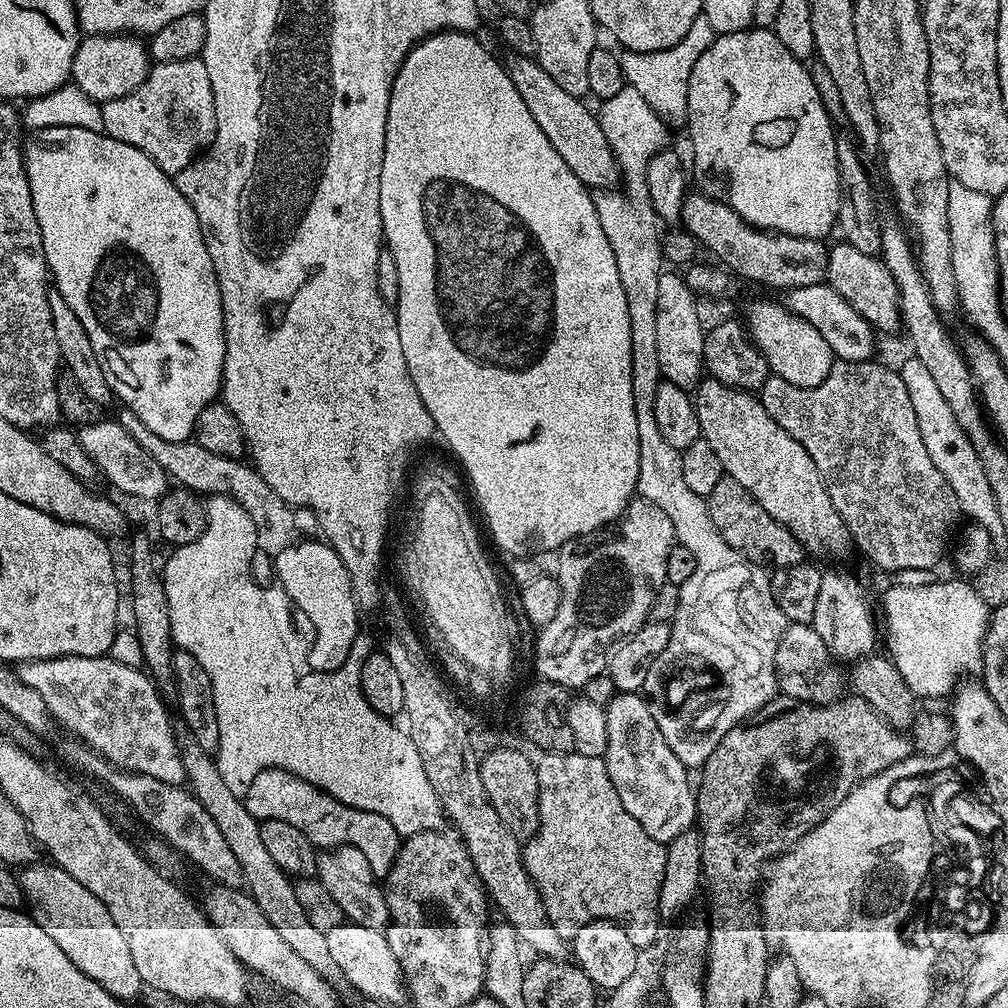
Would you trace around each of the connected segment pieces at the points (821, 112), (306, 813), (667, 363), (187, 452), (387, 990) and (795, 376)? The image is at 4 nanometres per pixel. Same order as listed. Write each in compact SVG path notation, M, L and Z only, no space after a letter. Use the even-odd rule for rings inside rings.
M755 26L742 31L731 32L725 36L717 35L716 39L712 41L712 45L702 54L702 58L698 58L698 62L694 62L694 74L690 74L690 94L688 95L688 122L686 125L686 133L692 139L692 164L696 167L696 172L709 184L711 191L716 194L728 191L726 202L736 211L746 223L752 224L756 228L767 228L773 232L785 232L787 236L801 236L802 238L810 238L811 240L819 240L827 237L827 232L837 227L838 217L840 214L840 197L842 195L840 190L840 183L838 182L838 158L836 157L836 138L837 133L832 132L832 124L834 124L833 117L828 115L828 111L824 108L822 98L818 94L818 86L814 86L812 81L812 73L801 61L794 58L794 54L790 54L790 50L786 50L786 46L782 46L782 42L778 42L775 32L771 28L757 28Z
M267 768L259 772L242 799L246 810L250 810L256 820L290 822L290 826L302 830L305 838L317 849L331 850L341 844L349 844L362 850L362 854L366 854L366 862L370 862L370 870L378 878L388 875L402 843L394 826L390 826L380 812L346 806L318 786L306 782L306 778L298 778L298 774L290 774L281 768Z
M661 271L658 278L658 366L663 379L689 390L695 389L704 366L706 324L700 321L696 303L696 293L690 290L690 286L679 271Z
M121 407L119 411L118 422L126 430L126 434L130 434L130 438L134 438L134 442L138 442L138 446L142 446L142 450L146 450L146 454L150 454L150 458L154 458L158 466L162 466L162 470L168 473L169 481L175 482L179 487L187 488L189 492L203 494L205 497L231 496L233 500L238 501L246 510L246 514L250 514L250 522L254 522L257 545L268 546L272 536L277 536L282 540L280 542L293 539L292 531L296 528L296 516L292 513L295 512L293 505L284 501L256 473L251 463L231 456L210 454L210 450L206 450L192 438L182 442L166 442L166 438L158 438L158 434L154 434L150 426L142 423L138 414L134 414L134 410Z
M345 922L334 926L334 930L327 934L330 954L346 984L348 982L356 991L380 1004L405 1003L404 975L398 966L398 958L394 958L394 953L390 950L387 935L381 929Z
M760 300L748 308L746 319L748 335L756 349L764 355L769 369L775 375L786 378L786 382L794 382L799 388L813 388L830 374L834 357L830 346L826 346L826 338L806 322L806 318L798 318L788 308L787 303L776 300Z

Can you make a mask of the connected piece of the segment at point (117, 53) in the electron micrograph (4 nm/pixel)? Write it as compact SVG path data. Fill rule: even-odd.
M132 34L85 35L74 54L74 66L70 80L77 88L81 88L91 100L103 102L122 98L134 91L148 77L149 67L148 45L143 39Z

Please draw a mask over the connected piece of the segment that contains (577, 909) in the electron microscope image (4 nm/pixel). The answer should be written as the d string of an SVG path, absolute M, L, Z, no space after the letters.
M575 750L570 752L546 752L535 761L536 773L538 774L538 818L540 825L536 835L531 836L523 845L522 859L530 878L540 889L540 897L544 903L544 909L548 915L548 921L558 930L558 934L565 938L575 936L577 930L586 926L592 920L612 920L626 930L626 935L630 937L630 942L634 942L637 950L648 950L656 940L656 935L660 932L662 921L658 910L658 894L662 886L662 874L666 870L665 845L659 844L642 826L638 826L638 818L633 818L622 806L622 798L618 798L618 790L614 790L614 782L610 782L610 774L606 770L603 759L598 756L583 756Z

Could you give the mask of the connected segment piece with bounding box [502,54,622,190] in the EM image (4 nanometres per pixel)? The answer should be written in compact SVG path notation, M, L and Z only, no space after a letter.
M508 54L502 63L508 69L510 82L522 94L522 102L530 114L534 114L534 122L542 126L542 134L550 138L550 146L562 154L562 162L574 170L574 174L582 183L592 190L612 190L621 183L620 163L616 161L616 153L612 151L610 142L606 142L606 134L602 134L602 126L597 113L584 105L585 101L574 94L566 94L537 60L531 56Z

